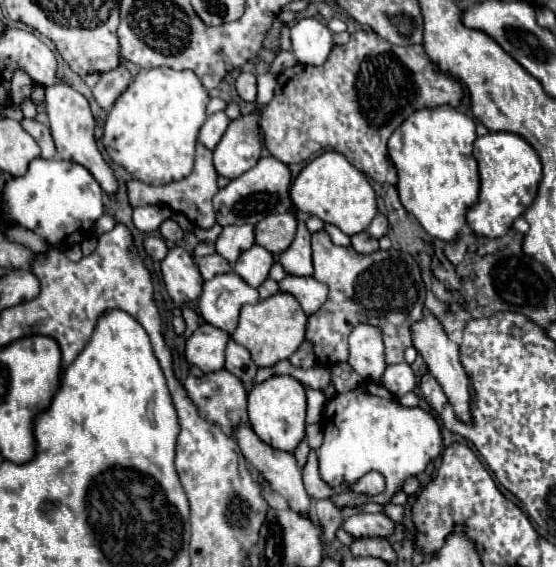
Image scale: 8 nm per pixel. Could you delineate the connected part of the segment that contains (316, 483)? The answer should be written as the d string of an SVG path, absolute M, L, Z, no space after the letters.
M310 452L308 462L306 462L304 470L302 470L302 476L304 476L304 486L306 486L306 490L308 490L308 494L312 498L322 500L322 498L330 498L336 492L334 488L326 486L326 482L322 482L322 478L318 474L318 458L316 458L314 452Z

